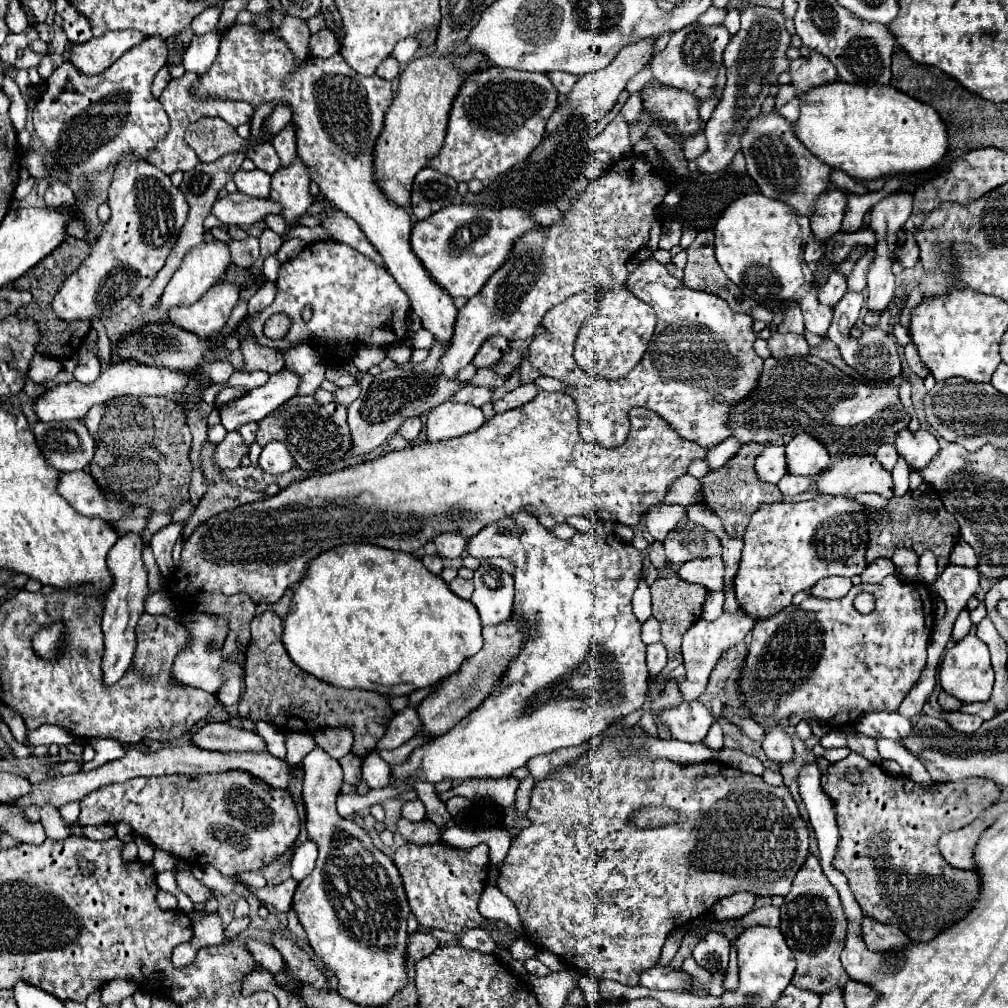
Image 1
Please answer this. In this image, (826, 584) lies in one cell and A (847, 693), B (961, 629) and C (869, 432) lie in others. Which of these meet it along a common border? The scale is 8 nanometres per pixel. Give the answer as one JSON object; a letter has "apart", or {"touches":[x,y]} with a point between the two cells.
{"A":{"touches":[831,599]},"B":"apart","C":"apart"}

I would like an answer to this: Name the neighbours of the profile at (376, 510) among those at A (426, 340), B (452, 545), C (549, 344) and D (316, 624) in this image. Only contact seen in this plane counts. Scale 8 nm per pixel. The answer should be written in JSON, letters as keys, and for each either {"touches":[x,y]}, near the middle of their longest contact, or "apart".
{"A":"apart","B":{"touches":[451,532]},"C":{"touches":[629,426]},"D":{"touches":[352,543]}}

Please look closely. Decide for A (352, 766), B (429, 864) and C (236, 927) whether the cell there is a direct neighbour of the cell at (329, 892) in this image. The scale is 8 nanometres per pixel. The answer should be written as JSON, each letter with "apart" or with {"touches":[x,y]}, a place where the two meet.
{"A":{"touches":[342,770]},"B":{"touches":[403,884]},"C":"apart"}

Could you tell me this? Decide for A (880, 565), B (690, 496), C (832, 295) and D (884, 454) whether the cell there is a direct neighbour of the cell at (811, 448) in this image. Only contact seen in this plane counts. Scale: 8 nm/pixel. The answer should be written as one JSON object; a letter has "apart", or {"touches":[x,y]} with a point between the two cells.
{"A":"apart","B":"apart","C":"apart","D":"apart"}

